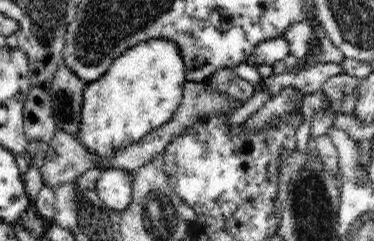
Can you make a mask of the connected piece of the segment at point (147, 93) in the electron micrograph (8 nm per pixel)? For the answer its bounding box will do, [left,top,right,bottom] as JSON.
[76,39,184,170]

